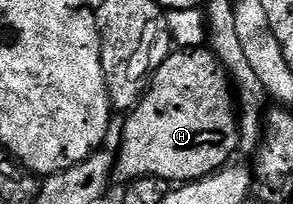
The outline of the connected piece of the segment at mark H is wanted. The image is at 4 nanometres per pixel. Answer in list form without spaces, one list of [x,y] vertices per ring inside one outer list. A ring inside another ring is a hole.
[[[207,46],[173,50],[162,61],[162,65],[152,77],[152,82],[140,103],[133,111],[127,112],[124,132],[120,135],[120,151],[114,172],[121,184],[127,185],[133,179],[158,177],[170,185],[195,183],[197,179],[207,179],[217,171],[229,166],[232,154],[242,139],[238,122],[238,107],[234,102],[234,92],[228,72]]]

